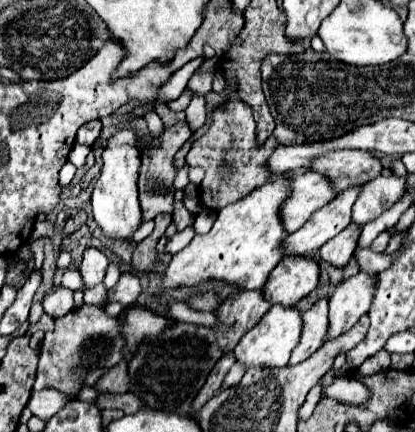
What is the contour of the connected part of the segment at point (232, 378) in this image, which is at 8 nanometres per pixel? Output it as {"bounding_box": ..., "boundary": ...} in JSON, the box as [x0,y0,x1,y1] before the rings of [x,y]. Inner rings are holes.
{"bounding_box":[223,362,246,389],"boundary":[[[236,362],[227,373],[225,381],[223,381],[223,389],[233,387],[233,385],[238,385],[239,381],[241,381],[243,375],[245,374],[245,371],[246,367],[243,364]]]}

